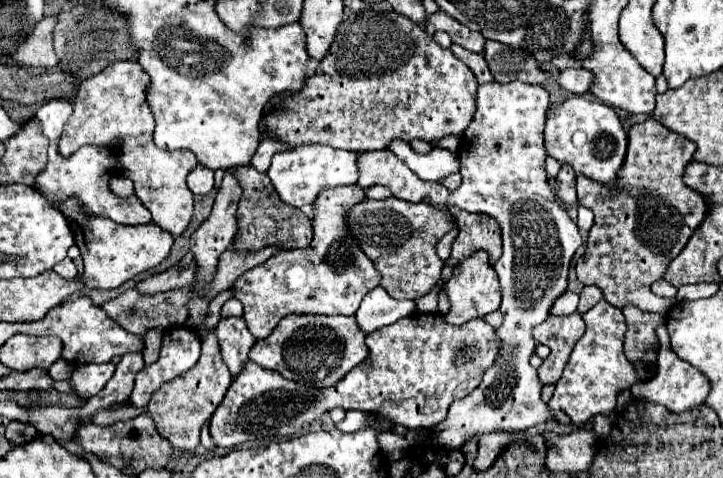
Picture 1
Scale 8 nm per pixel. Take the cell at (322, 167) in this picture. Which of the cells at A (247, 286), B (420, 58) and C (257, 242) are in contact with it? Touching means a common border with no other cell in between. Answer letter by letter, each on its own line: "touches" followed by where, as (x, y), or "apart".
A: touches (332, 187)
B: touches (327, 145)
C: touches (278, 194)

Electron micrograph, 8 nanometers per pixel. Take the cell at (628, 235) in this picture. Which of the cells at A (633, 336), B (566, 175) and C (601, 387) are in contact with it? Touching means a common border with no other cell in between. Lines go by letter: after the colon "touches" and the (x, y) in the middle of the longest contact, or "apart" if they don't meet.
A: touches (642, 310)
B: touches (575, 188)
C: touches (611, 304)

